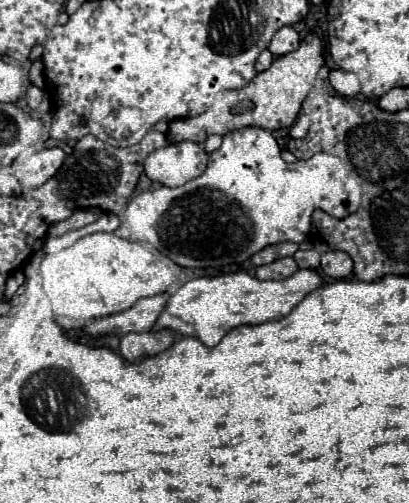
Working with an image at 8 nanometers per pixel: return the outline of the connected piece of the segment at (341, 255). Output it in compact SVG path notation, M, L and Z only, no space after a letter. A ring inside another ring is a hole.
M332 250L320 258L320 268L324 270L324 274L328 274L336 280L342 280L352 274L352 258L346 252Z

